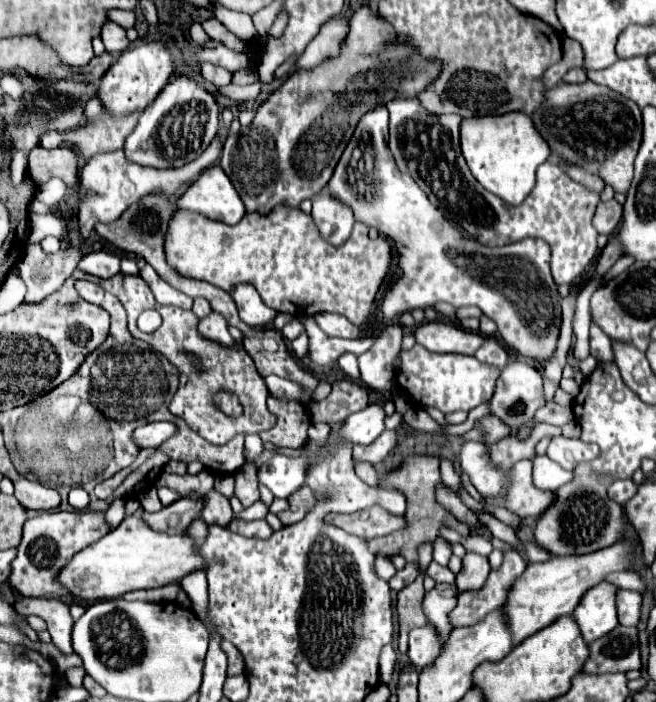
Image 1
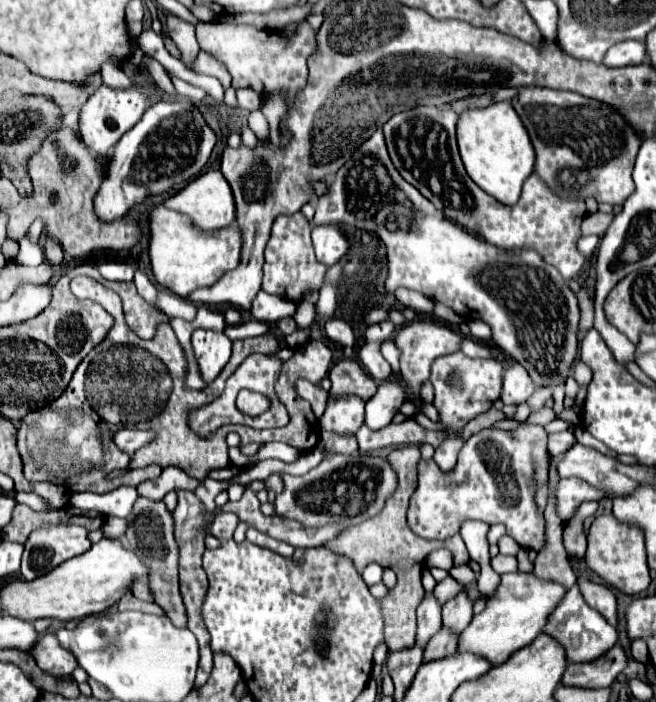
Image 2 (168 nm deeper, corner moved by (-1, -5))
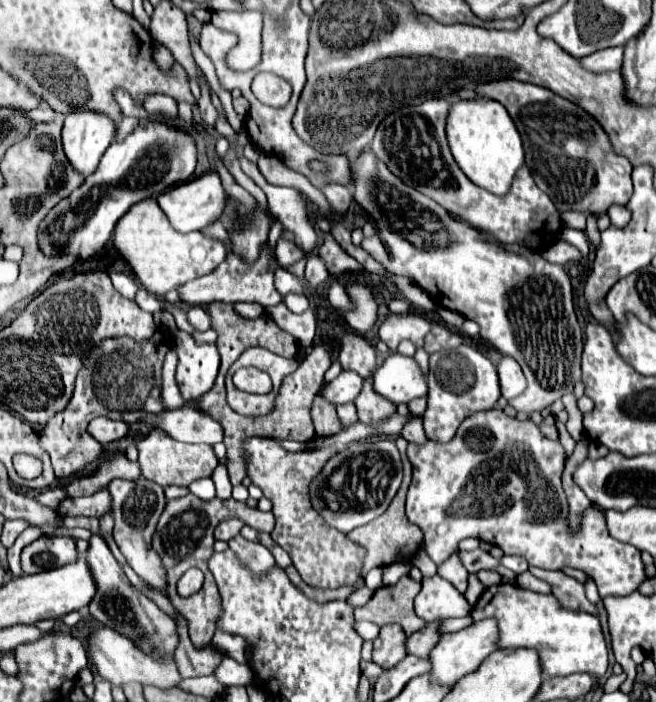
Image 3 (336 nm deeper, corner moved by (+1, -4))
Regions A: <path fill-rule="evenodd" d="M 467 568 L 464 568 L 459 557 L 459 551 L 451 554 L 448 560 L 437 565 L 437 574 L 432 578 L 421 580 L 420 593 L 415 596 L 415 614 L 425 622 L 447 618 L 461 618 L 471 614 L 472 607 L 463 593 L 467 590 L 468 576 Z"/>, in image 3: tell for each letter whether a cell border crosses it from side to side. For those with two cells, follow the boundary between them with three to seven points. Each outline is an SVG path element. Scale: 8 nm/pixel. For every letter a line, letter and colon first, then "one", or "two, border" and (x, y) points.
A: two, border (438, 572), (440, 576), (462, 593)

